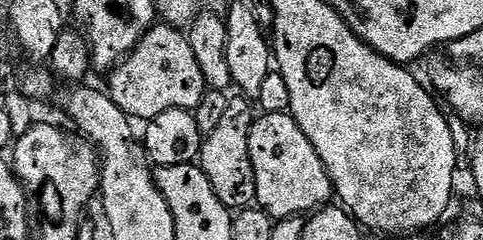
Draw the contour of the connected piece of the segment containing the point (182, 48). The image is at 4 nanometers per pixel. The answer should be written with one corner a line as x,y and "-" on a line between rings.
162,21
149,28
135,50
110,72
109,78
105,87
112,101
135,121
152,119
157,113
169,113
169,109
194,112
209,90
205,77
201,77
201,65
193,57
190,38
180,28

